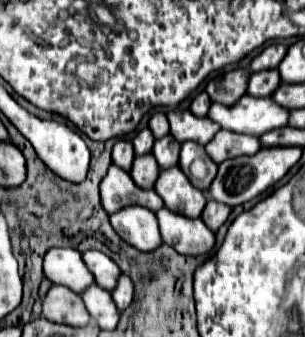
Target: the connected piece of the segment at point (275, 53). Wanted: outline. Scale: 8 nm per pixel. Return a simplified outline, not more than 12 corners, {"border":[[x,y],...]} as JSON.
{"border":[[281,43],[265,47],[253,61],[251,71],[277,69],[287,53]]}

